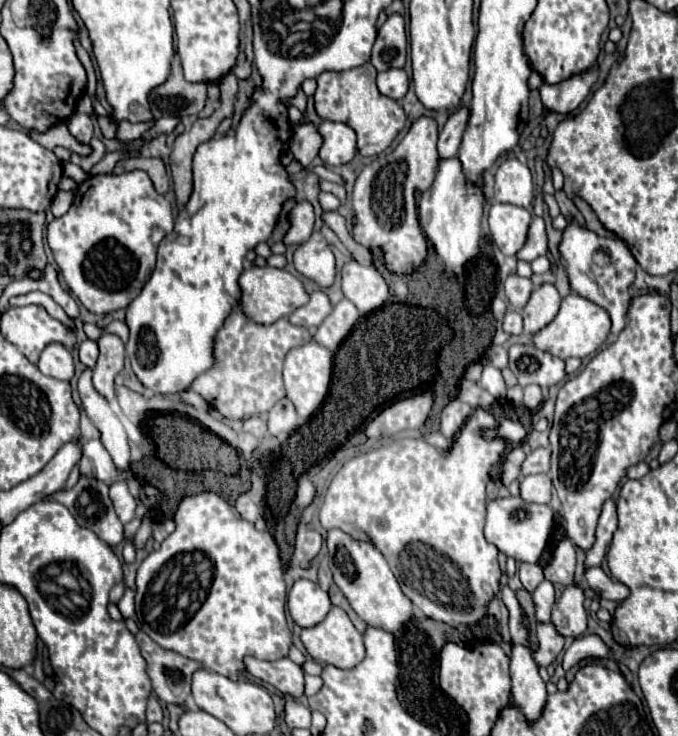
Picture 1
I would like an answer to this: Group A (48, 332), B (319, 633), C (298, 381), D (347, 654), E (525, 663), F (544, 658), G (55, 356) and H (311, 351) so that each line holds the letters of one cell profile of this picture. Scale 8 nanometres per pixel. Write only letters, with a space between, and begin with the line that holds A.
A
B D
C H
E
F
G

